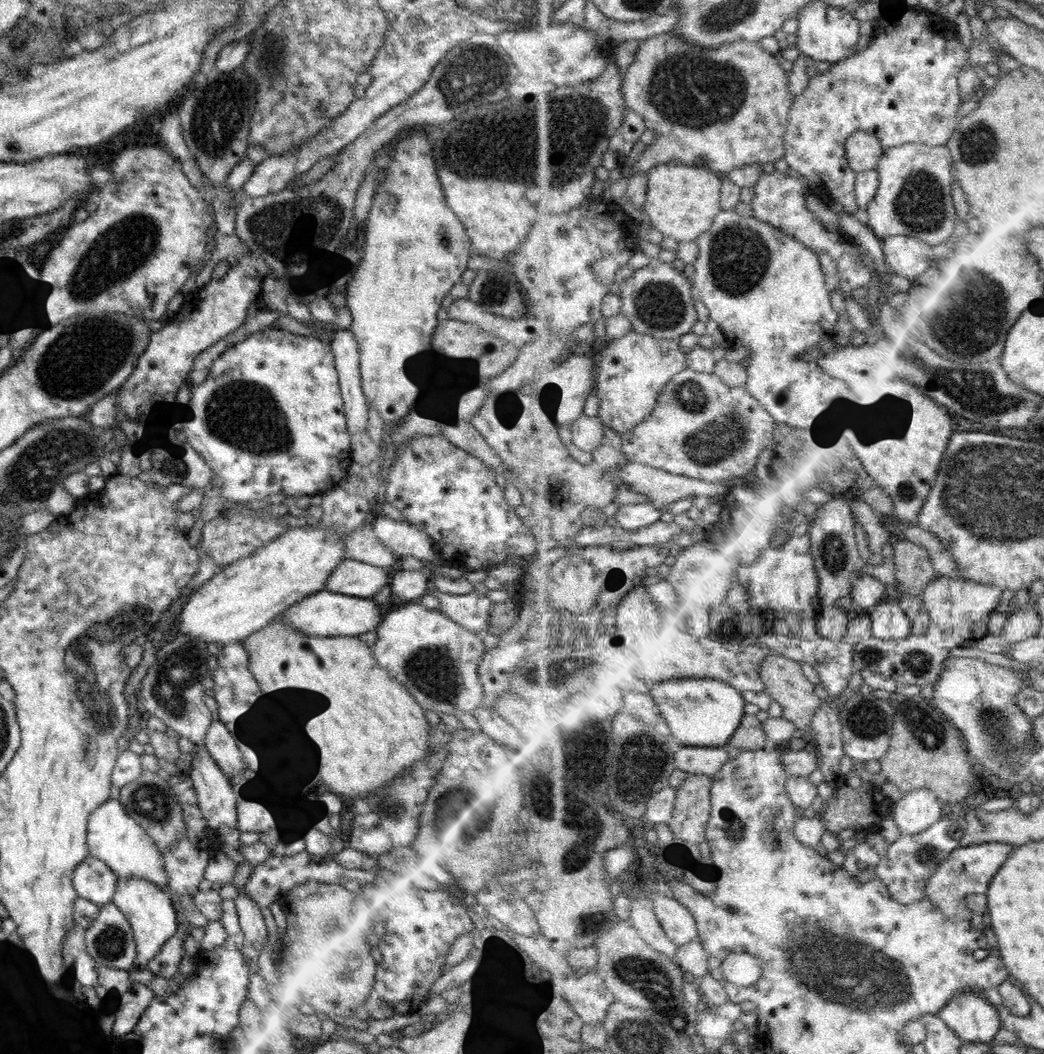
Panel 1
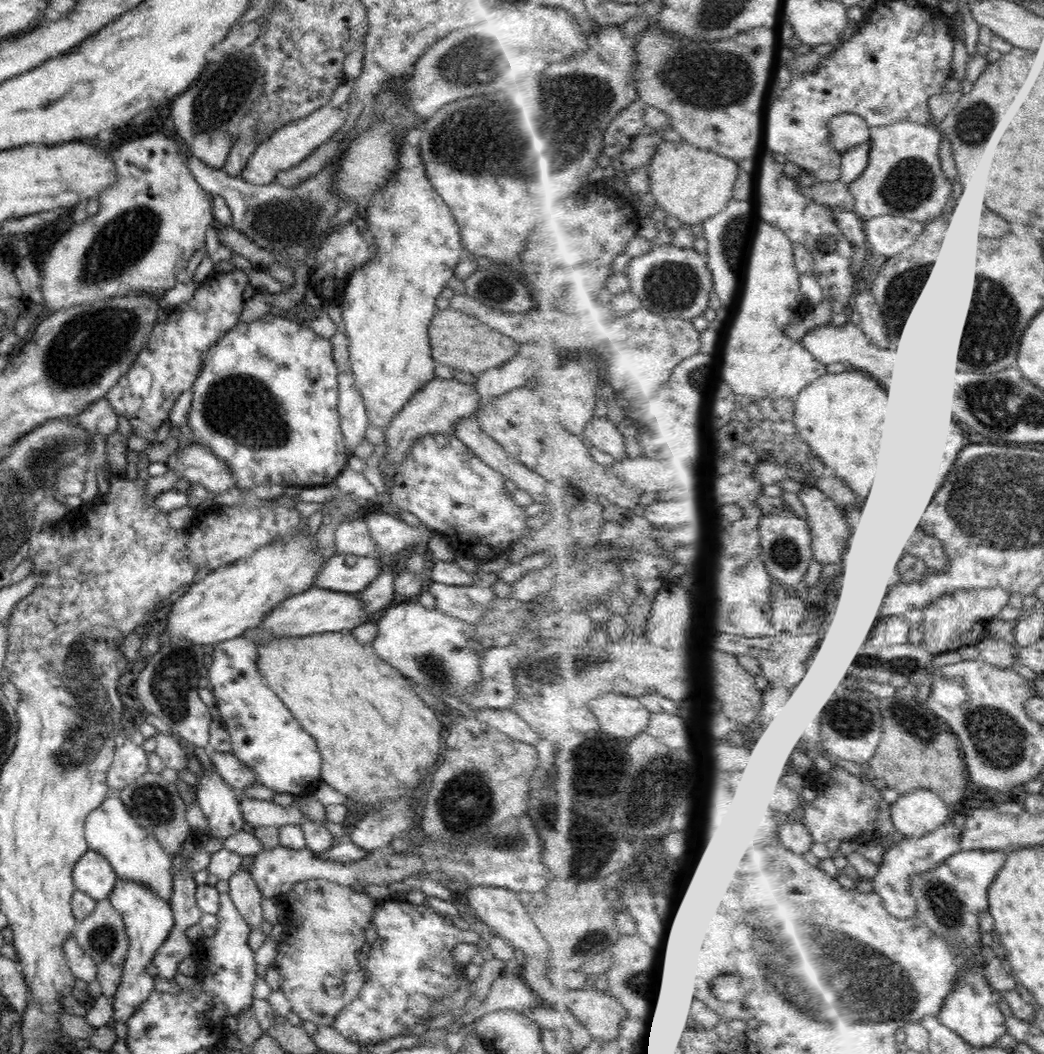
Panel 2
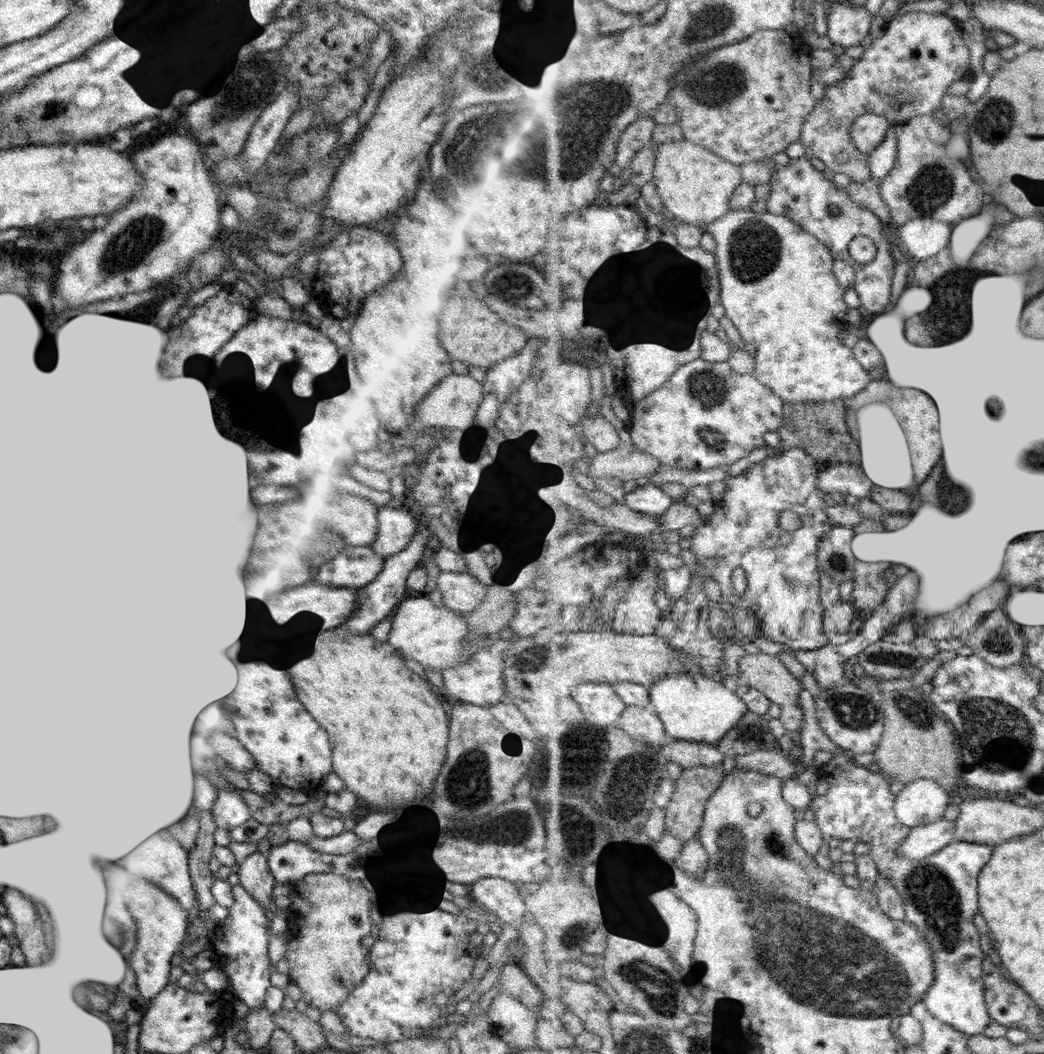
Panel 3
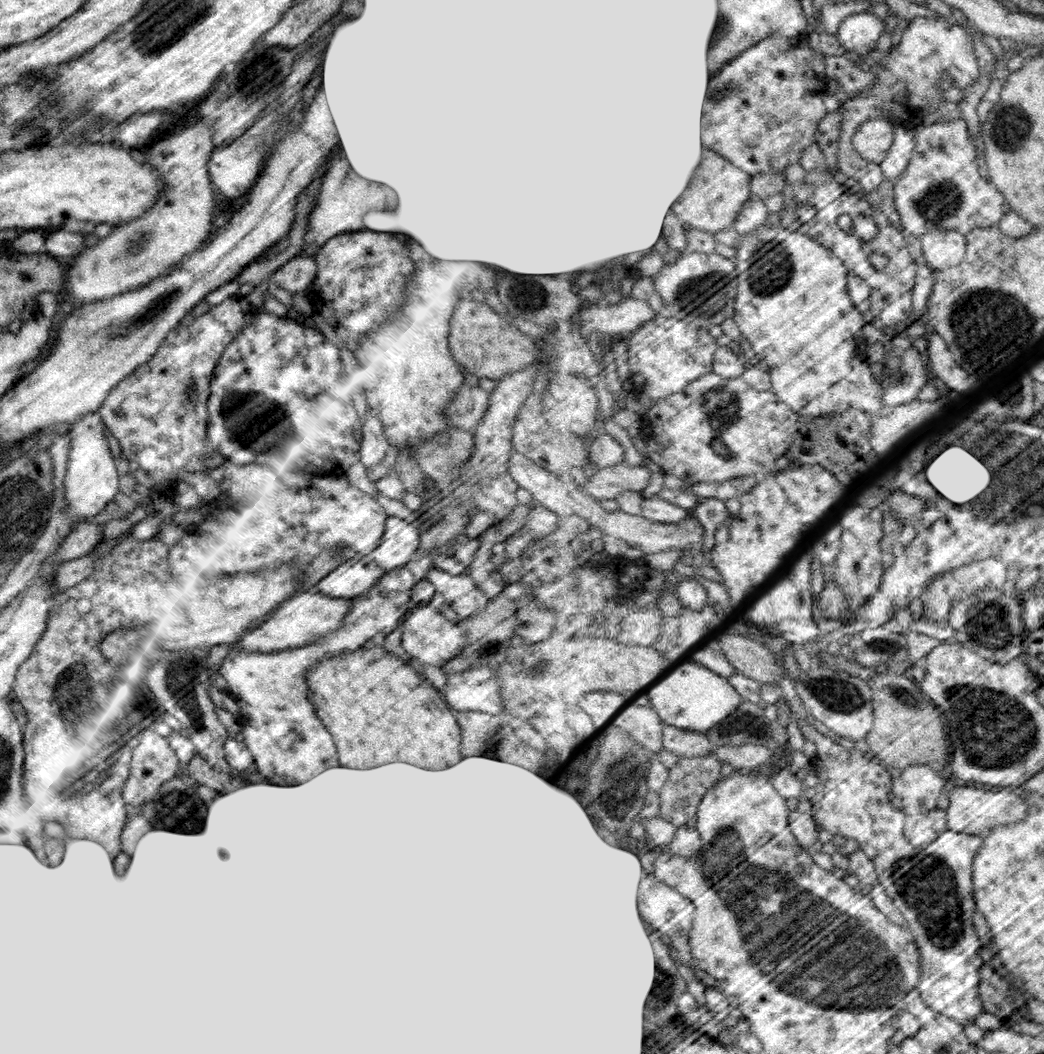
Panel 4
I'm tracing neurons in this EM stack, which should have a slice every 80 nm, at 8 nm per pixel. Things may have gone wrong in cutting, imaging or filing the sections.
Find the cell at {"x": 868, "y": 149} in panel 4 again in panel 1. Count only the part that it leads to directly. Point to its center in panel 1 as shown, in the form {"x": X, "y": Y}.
{"x": 864, "y": 150}

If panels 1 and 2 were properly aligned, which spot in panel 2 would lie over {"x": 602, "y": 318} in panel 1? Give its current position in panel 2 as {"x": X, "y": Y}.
{"x": 601, "y": 300}

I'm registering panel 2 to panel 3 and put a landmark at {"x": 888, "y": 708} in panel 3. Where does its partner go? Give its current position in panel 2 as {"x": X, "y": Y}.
{"x": 882, "y": 713}

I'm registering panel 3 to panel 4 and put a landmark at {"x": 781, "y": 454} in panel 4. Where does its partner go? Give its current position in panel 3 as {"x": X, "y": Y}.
{"x": 763, "y": 436}

